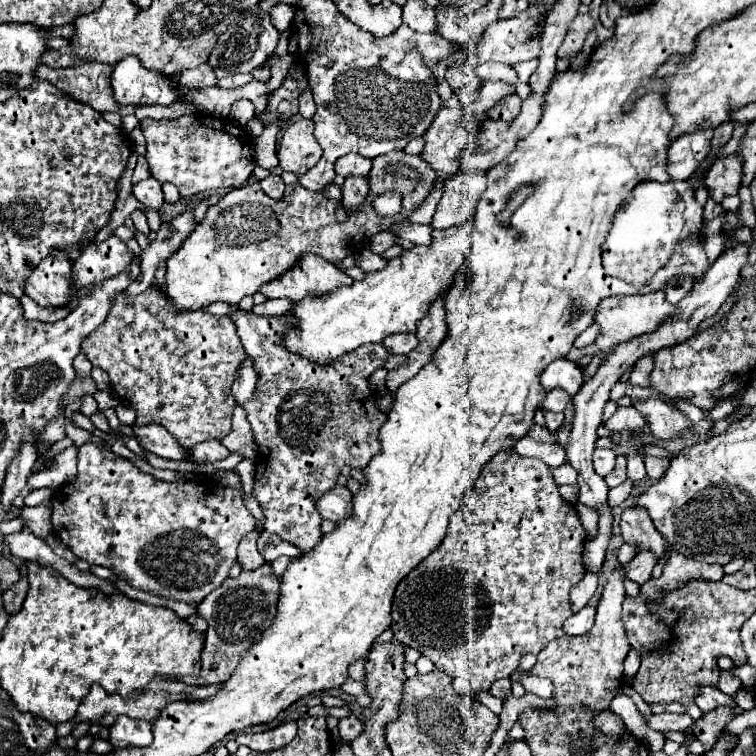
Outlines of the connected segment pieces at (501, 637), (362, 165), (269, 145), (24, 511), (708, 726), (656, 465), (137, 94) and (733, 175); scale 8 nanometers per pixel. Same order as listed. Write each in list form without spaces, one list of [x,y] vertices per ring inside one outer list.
[[[513,447],[505,449],[503,453],[497,453],[485,467],[483,473],[479,475],[479,481],[475,481],[475,485],[469,489],[469,493],[463,499],[461,509],[455,513],[455,517],[451,517],[449,529],[445,539],[441,541],[441,545],[421,561],[419,567],[415,567],[399,585],[393,597],[393,633],[395,639],[399,639],[403,645],[417,649],[421,655],[429,657],[435,667],[443,673],[447,673],[453,679],[453,689],[459,691],[461,695],[467,697],[477,697],[479,691],[489,689],[493,681],[501,679],[501,677],[509,677],[517,665],[519,659],[523,655],[537,655],[539,651],[543,651],[547,647],[547,643],[565,637],[563,633],[563,621],[567,617],[573,615],[571,611],[571,603],[569,603],[569,591],[575,583],[579,583],[583,579],[585,567],[583,567],[583,543],[585,543],[585,531],[581,527],[579,515],[575,511],[575,507],[567,501],[563,501],[563,497],[557,491],[557,485],[553,481],[551,475],[551,467],[545,465],[541,459],[535,457],[523,457],[519,455]]]
[[[345,155],[345,157],[339,157],[337,163],[335,163],[335,171],[339,175],[369,175],[371,171],[371,161],[365,159],[365,157],[359,157],[359,155]]]
[[[277,121],[271,125],[265,125],[265,131],[261,133],[261,137],[254,138],[254,159],[257,165],[271,169],[277,167],[277,147],[275,147],[275,137],[279,133],[279,127],[285,121]]]
[[[49,501],[41,503],[37,507],[21,507],[21,509],[17,509],[17,517],[25,522],[24,528],[31,529],[40,538],[46,538],[51,533]]]
[[[719,707],[711,713],[705,713],[701,719],[695,721],[695,735],[699,741],[705,743],[705,749],[711,749],[713,743],[719,739],[723,727],[735,719],[733,707]]]
[[[645,457],[645,467],[647,467],[647,475],[651,479],[659,479],[667,471],[669,459],[663,459],[663,457]]]
[[[125,57],[115,65],[111,85],[123,105],[171,105],[179,101],[179,85],[173,77],[143,69],[139,57]]]
[[[737,153],[719,157],[713,167],[705,175],[705,187],[709,189],[709,195],[721,203],[721,199],[729,193],[737,193],[743,177],[743,165],[739,165]]]

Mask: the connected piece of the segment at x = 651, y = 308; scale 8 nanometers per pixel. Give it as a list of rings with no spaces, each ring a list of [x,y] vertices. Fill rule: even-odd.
[[[655,291],[655,293],[647,293],[647,295],[621,295],[621,297],[603,299],[599,303],[597,315],[595,315],[595,321],[601,325],[601,335],[597,337],[595,343],[601,351],[611,349],[617,343],[623,343],[633,337],[655,331],[667,317],[673,317],[673,315],[675,315],[675,305],[671,305],[665,299],[663,291]]]

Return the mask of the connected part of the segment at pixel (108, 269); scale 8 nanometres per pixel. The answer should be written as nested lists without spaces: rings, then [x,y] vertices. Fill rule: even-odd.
[[[111,235],[103,243],[83,241],[79,249],[81,257],[75,261],[73,269],[73,281],[77,289],[127,271],[131,267],[131,261],[135,261],[137,257],[127,247],[127,243],[123,243],[115,235]]]

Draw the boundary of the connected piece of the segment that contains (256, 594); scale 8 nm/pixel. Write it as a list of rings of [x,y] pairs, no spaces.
[[[269,563],[261,565],[253,571],[243,571],[239,577],[229,577],[223,581],[219,589],[207,595],[199,603],[197,615],[203,617],[209,623],[207,635],[205,635],[205,649],[203,649],[203,665],[201,673],[195,679],[195,685],[211,685],[221,683],[227,677],[231,677],[235,665],[239,665],[239,657],[247,653],[247,647],[251,647],[263,629],[271,625],[277,613],[277,601],[279,601],[279,575],[273,573],[273,567]]]

